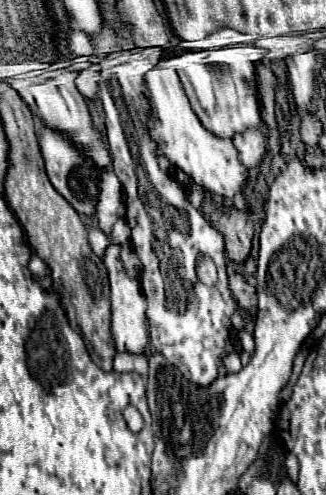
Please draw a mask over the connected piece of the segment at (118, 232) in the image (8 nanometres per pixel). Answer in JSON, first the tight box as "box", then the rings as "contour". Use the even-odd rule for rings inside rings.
{"box":[111,217,131,244],"contour":[[[124,217],[117,220],[117,224],[113,226],[113,234],[111,238],[119,244],[125,244],[125,242],[130,242],[131,230]]]}

